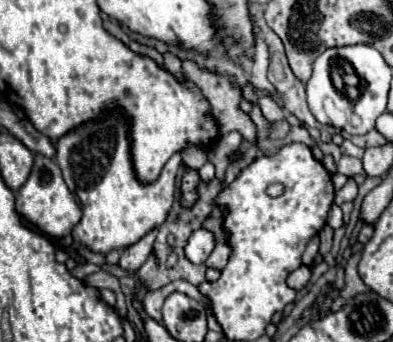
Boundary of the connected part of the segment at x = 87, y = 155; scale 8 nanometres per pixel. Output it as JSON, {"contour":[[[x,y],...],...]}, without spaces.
{"contour":[[[113,107],[105,115],[81,123],[67,135],[59,137],[55,147],[55,161],[63,171],[63,179],[83,209],[83,217],[73,229],[73,239],[81,245],[97,253],[125,249],[129,243],[135,243],[141,235],[149,233],[167,219],[173,205],[175,175],[179,169],[177,153],[165,163],[157,181],[141,183],[135,175],[131,159],[129,119],[121,107]]]}

